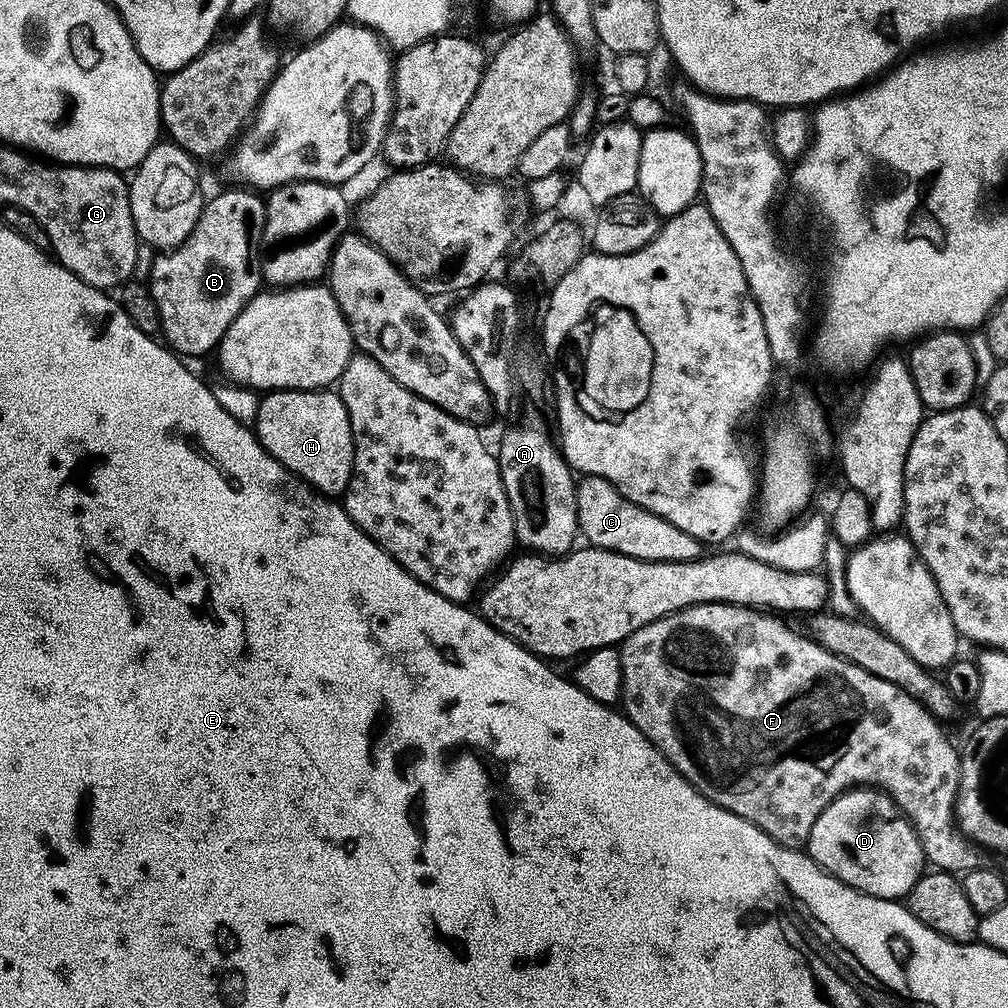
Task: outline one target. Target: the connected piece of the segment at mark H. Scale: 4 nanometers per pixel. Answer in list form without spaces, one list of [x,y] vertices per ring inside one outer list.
[[[281,390],[269,392],[261,399],[254,431],[262,447],[282,467],[287,468],[293,476],[303,480],[317,492],[329,498],[336,498],[348,489],[348,483],[352,477],[352,427],[346,406],[335,391]]]

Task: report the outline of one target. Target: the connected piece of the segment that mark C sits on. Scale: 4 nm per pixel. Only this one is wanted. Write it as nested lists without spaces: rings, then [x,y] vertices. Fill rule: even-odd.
[[[584,476],[576,485],[576,509],[580,523],[579,535],[594,548],[605,548],[639,560],[654,562],[686,562],[702,556],[702,545],[686,530],[670,526],[658,514],[650,514],[642,506],[630,502],[601,476]]]

